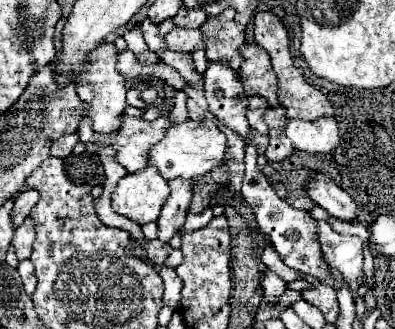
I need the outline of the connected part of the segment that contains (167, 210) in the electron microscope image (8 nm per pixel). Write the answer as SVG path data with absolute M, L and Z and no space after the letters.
M174 178L168 182L168 186L170 186L170 196L162 208L160 218L156 220L160 242L168 242L180 230L180 226L188 214L188 204L192 200L190 180Z

